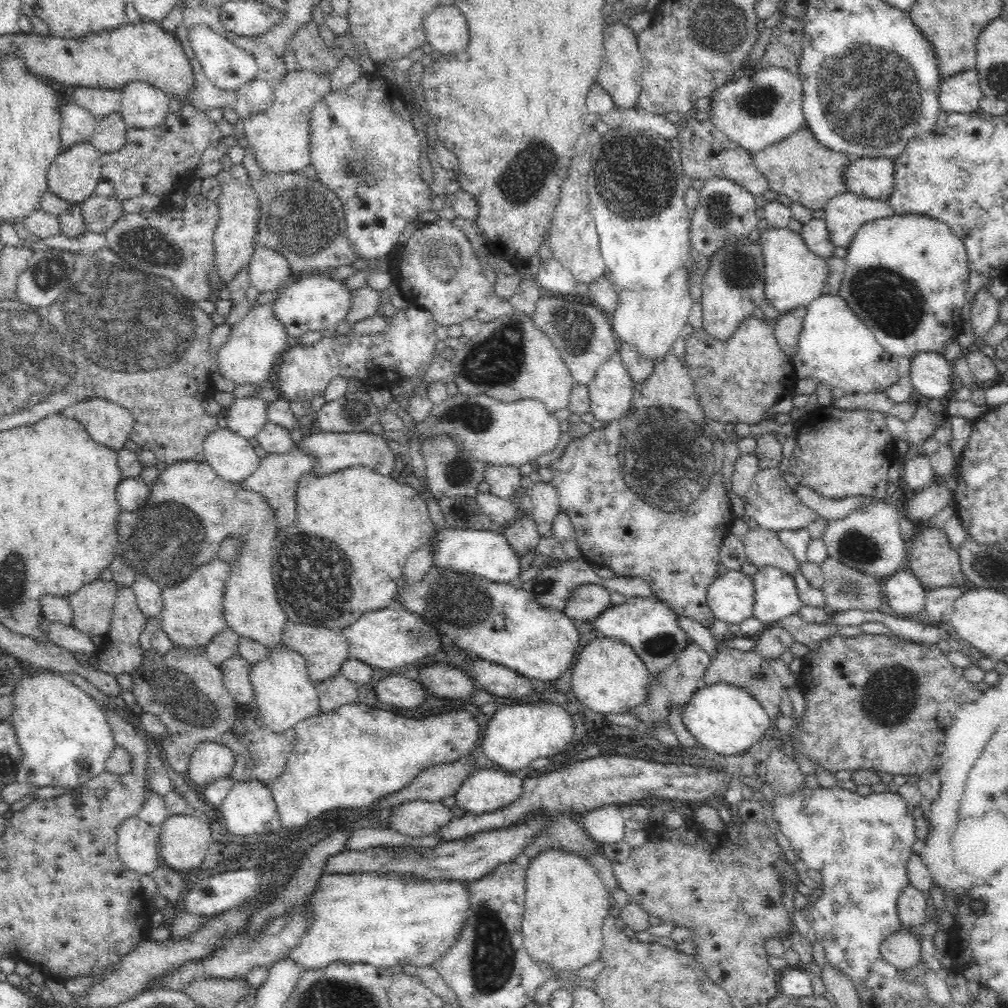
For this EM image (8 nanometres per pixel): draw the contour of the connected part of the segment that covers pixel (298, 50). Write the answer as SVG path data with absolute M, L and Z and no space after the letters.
M317 24L302 25L286 41L282 56L287 71L314 71L331 74L339 68L344 51L324 46Z

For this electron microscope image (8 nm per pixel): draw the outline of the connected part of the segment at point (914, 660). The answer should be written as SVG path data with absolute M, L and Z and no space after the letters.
M861 631L853 637L844 637L840 634L828 637L818 643L816 650L811 650L800 664L800 668L796 670L799 678L798 686L803 692L805 698L805 712L802 717L801 733L798 735L803 746L803 754L814 764L821 765L824 770L830 773L839 771L856 771L861 769L869 769L878 774L890 773L892 775L919 775L925 773L937 773L941 768L942 754L945 744L945 732L942 730L944 726L940 724L944 714L940 714L940 710L946 710L946 702L950 700L952 694L952 710L956 710L961 704L974 702L978 700L982 691L976 683L972 683L964 677L964 670L961 667L954 667L947 657L944 650L944 644L918 644L906 643L904 639L894 638L882 634L867 634Z

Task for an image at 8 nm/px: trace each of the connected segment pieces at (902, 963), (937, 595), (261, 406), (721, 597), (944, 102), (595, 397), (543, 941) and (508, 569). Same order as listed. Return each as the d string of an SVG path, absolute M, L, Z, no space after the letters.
M900 929L896 934L884 938L878 949L888 964L902 971L916 966L922 960L920 943L919 935Z
M942 587L926 592L924 610L933 624L949 622L955 600L963 591L962 587Z
M240 398L230 406L225 415L227 428L250 440L262 430L267 423L268 403L254 398Z
M729 570L707 588L707 601L715 618L727 624L740 624L753 616L755 588L752 577Z
M975 68L942 79L939 105L944 112L969 113L978 110L982 97Z
M618 351L600 364L587 387L589 412L604 425L626 414L635 391L635 384L625 371Z
M550 848L550 850L542 850L540 854L536 854L534 858L530 858L529 865L526 869L526 880L525 880L525 912L522 919L522 934L524 937L523 944L531 956L532 960L538 962L543 962L546 966L549 966L553 970L553 974L560 971L566 970L578 970L586 964L594 962L594 960L600 959L600 952L603 947L603 932L602 926L604 919L609 915L608 910L610 910L610 894L602 880L598 877L598 871L596 868L589 863L588 859L580 856L579 854L572 854L571 852L564 852L563 850L556 850L555 848Z
M445 526L435 534L435 538L433 566L457 574L476 574L490 582L517 582L518 575L521 573L520 556L512 551L512 547L506 541L505 533Z

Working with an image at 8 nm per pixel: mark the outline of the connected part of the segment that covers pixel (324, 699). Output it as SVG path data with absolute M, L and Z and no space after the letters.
M341 674L316 682L315 687L321 712L332 712L342 704L358 702L358 686Z

